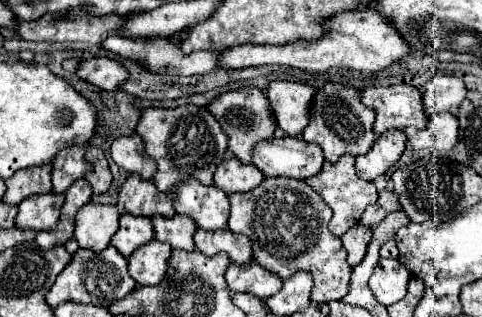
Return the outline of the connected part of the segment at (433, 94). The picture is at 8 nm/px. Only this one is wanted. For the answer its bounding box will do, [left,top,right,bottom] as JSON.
[424,77,466,115]

